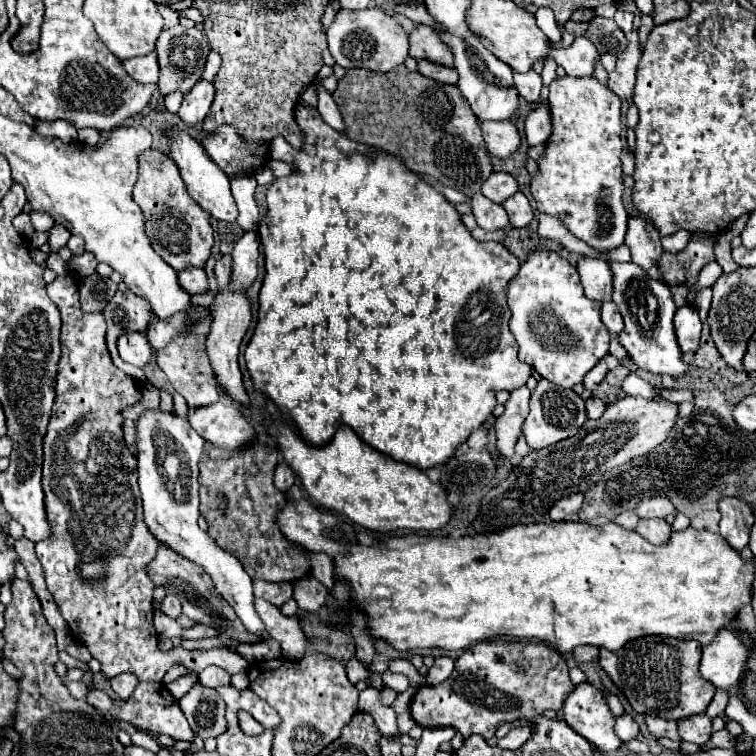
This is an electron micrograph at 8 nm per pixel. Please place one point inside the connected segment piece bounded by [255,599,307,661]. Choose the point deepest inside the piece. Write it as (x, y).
(286, 630)

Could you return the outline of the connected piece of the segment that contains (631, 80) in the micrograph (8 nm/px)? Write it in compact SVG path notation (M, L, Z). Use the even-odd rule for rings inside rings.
M619 55L617 57L617 67L609 73L607 87L621 101L627 101L627 103L633 101L633 87L635 87L639 61L641 61L641 55Z

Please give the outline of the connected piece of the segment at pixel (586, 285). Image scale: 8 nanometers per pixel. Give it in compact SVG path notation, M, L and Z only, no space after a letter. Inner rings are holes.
M581 257L575 267L581 277L581 285L585 289L585 295L589 299L611 301L613 275L609 275L609 265L603 259Z

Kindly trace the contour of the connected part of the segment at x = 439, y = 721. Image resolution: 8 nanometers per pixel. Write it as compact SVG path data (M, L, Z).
M483 641L469 647L457 661L453 673L439 685L419 687L411 701L411 717L421 727L453 727L465 739L471 735L481 735L485 739L493 737L497 727L503 723L527 719L535 721L543 711L561 711L565 697L575 689L569 681L569 667L565 659L551 647L541 643L503 643L503 641Z

